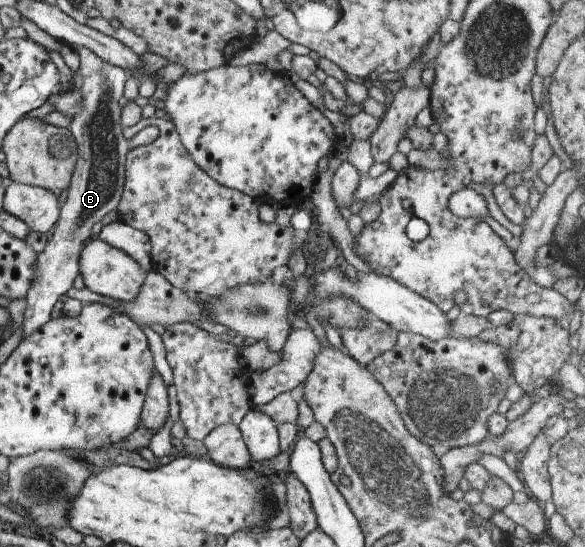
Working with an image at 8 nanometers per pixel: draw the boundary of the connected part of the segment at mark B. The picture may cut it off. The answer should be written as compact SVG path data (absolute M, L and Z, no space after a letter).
M85 47L73 49L79 55L77 75L81 77L80 82L77 84L79 91L81 91L81 111L75 117L72 117L70 119L71 123L69 123L71 139L74 140L77 149L77 161L75 161L73 175L71 175L71 181L69 181L69 187L67 187L65 201L59 205L58 220L53 227L52 233L47 236L43 250L36 255L35 271L33 271L33 279L31 279L31 285L29 285L26 293L25 312L20 324L23 337L27 337L29 333L47 323L53 305L61 295L71 288L73 279L79 273L79 253L85 247L84 243L93 238L91 228L95 223L101 221L107 213L113 210L116 211L123 191L125 155L129 153L127 149L133 145L129 141L123 141L119 115L119 99L123 95L123 83L127 81L129 75L120 67L105 63Z

